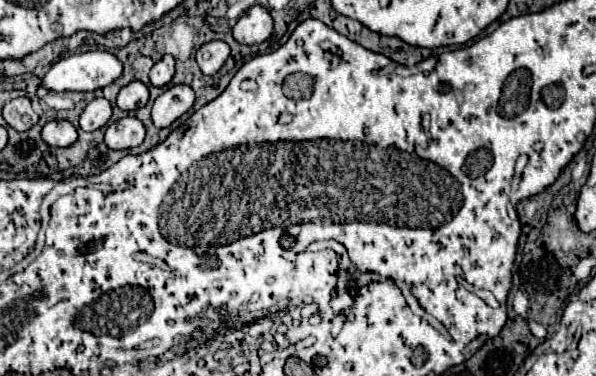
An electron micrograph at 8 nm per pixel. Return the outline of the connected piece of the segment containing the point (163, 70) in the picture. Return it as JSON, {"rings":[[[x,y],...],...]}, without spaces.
{"rings":[[[165,55],[161,61],[157,61],[149,71],[149,81],[155,87],[167,85],[175,75],[175,59],[171,55]]]}

